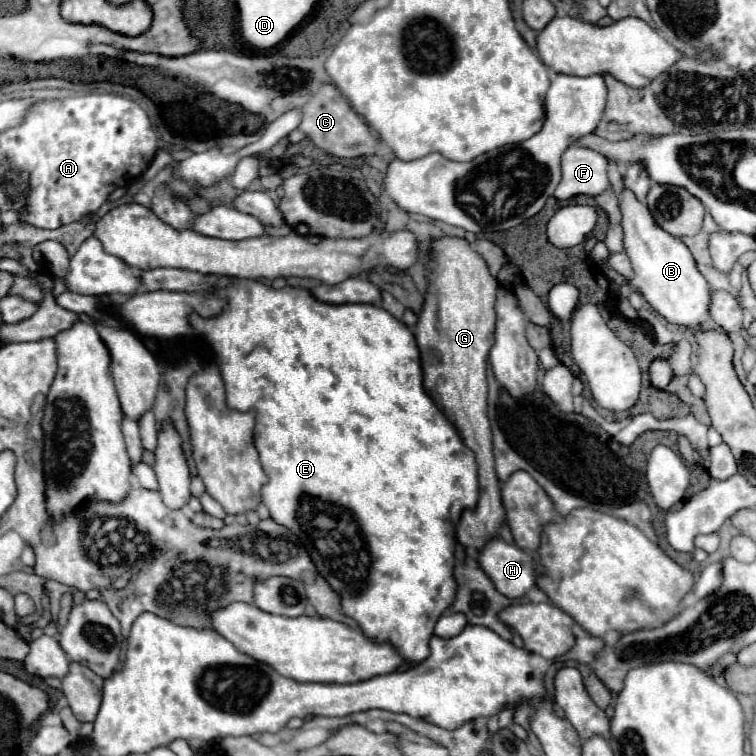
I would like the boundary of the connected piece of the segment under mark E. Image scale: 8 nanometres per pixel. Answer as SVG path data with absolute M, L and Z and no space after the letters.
M232 278L224 288L212 292L214 298L222 300L222 312L218 316L202 318L192 312L188 316L190 326L204 336L206 344L212 350L212 356L218 360L220 374L226 386L226 404L234 410L254 410L254 446L260 454L268 482L262 486L262 502L268 506L272 520L290 528L300 540L308 542L308 552L318 568L318 572L328 580L332 590L342 598L344 614L352 616L366 638L378 644L394 646L400 656L410 664L420 664L428 658L430 648L428 640L432 638L434 624L450 608L456 596L454 570L454 544L456 544L456 520L464 508L476 506L478 496L478 470L472 450L468 450L458 434L458 430L448 422L448 418L436 408L430 396L422 390L422 368L420 352L416 340L404 322L396 320L388 310L374 304L328 304L316 300L310 290L298 286L284 286L274 290L272 286L262 284L260 280Z

